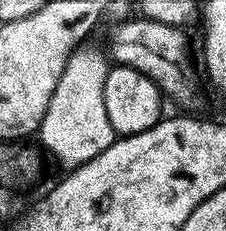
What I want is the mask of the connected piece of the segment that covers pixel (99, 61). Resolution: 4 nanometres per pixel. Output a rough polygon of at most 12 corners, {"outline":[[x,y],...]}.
{"outline":[[77,49],[38,130],[85,165],[118,139],[106,119],[110,61]]}

